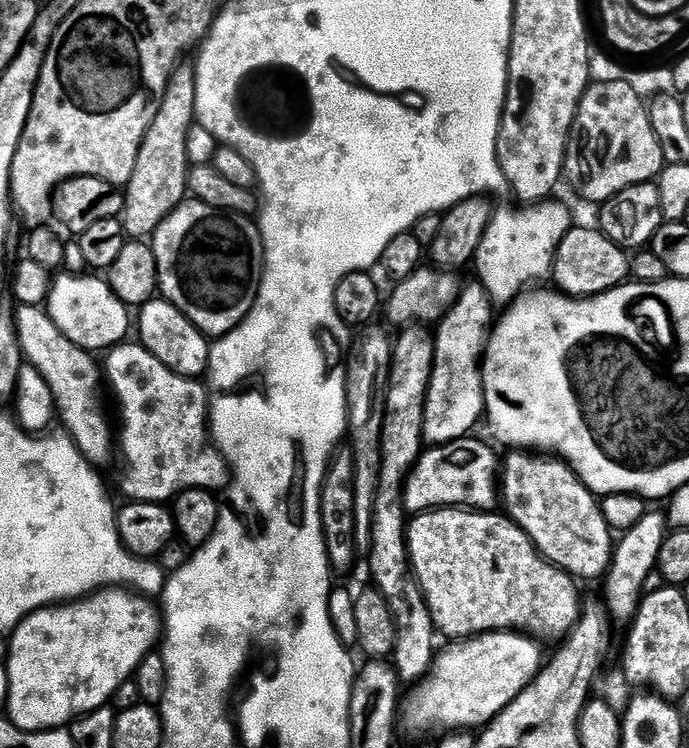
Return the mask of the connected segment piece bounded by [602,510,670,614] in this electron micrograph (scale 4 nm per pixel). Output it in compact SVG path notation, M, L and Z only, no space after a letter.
M649 510L636 526L619 537L612 554L612 562L608 565L606 573L608 581L605 582L604 593L602 593L602 599L609 613L628 612L627 614L632 614L640 607L641 599L646 592L644 583L647 582L651 572L657 571L662 542L668 537L669 531L670 525L665 513Z

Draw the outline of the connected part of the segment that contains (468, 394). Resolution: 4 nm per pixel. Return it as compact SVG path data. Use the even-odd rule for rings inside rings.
M470 280L459 289L455 303L435 327L434 360L423 414L423 436L427 445L448 444L467 437L485 413L483 352L494 322L492 311L494 305L485 288L479 281Z

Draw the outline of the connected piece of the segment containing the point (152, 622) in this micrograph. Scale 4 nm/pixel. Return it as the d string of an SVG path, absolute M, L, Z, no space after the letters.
M119 586L91 593L87 598L40 608L32 612L10 634L6 667L10 678L7 719L23 732L51 732L71 725L73 720L105 707L118 686L135 673L142 658L153 651L162 632L162 616L152 609L153 601Z

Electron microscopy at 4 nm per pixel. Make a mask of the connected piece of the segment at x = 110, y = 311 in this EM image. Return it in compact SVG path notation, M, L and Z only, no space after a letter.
M62 272L51 281L48 299L44 304L49 318L79 348L98 352L123 343L130 326L129 307L117 298L105 279L80 275L84 274Z

